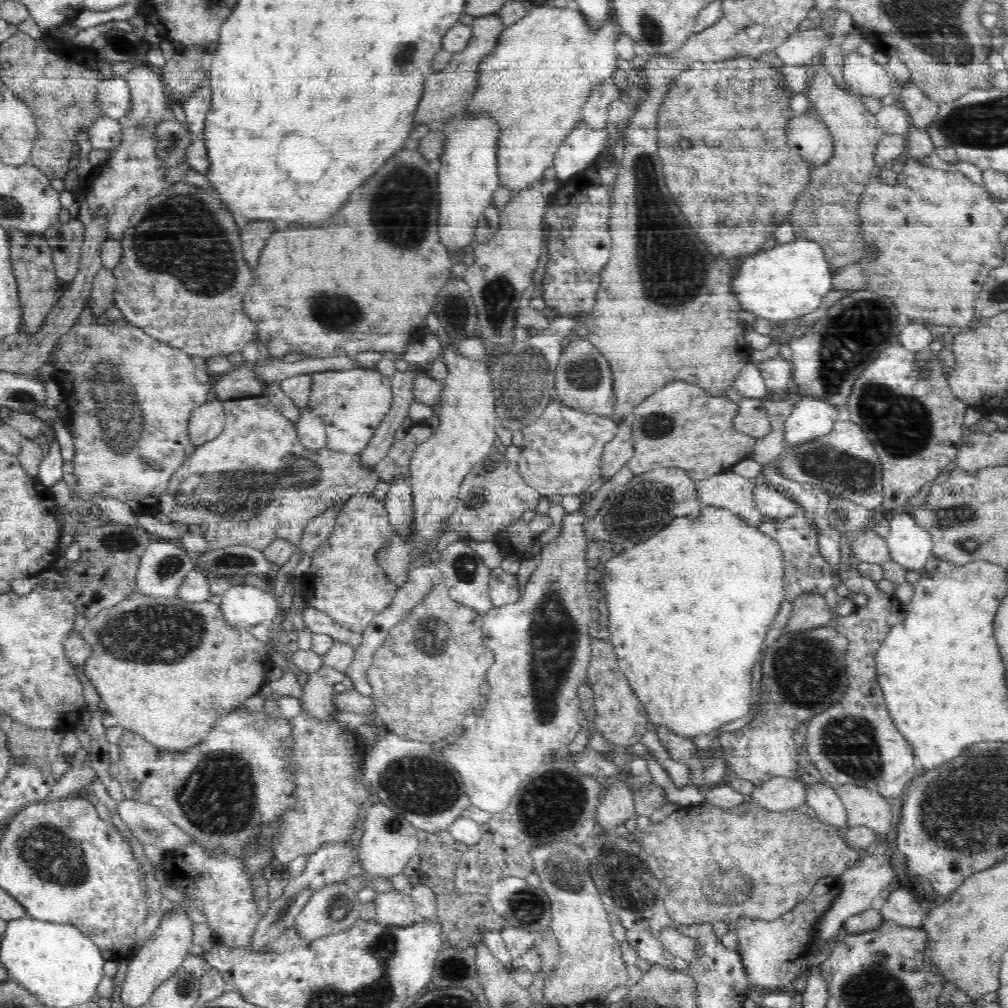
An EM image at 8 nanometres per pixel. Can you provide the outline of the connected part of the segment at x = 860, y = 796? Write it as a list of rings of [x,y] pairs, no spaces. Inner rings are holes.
[[[846,784],[836,791],[847,812],[846,827],[867,826],[879,838],[892,828],[890,799],[854,784]]]

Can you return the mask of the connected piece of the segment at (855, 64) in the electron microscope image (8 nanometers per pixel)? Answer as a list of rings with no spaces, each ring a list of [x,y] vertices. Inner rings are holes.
[[[856,50],[845,56],[842,76],[848,84],[848,93],[882,99],[891,95],[894,82],[888,69],[874,61],[873,56],[863,56]]]

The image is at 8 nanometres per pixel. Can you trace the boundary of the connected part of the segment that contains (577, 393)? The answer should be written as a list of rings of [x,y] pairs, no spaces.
[[[586,339],[574,340],[562,350],[555,370],[555,388],[557,395],[552,395],[551,399],[560,400],[570,408],[603,417],[610,417],[613,413],[615,394],[609,362]]]

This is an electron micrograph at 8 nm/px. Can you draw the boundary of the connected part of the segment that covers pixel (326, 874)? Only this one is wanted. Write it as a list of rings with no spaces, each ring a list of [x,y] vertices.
[[[348,838],[341,843],[328,843],[322,845],[316,852],[313,852],[308,858],[302,871],[296,874],[296,878],[292,878],[293,871],[288,866],[282,865],[280,861],[273,859],[266,865],[260,873],[266,880],[284,879],[287,885],[284,887],[282,894],[269,902],[266,913],[260,917],[254,936],[250,941],[250,949],[258,950],[258,953],[266,953],[271,950],[271,945],[276,943],[284,931],[294,928],[294,920],[306,903],[312,898],[312,894],[316,890],[322,890],[326,886],[332,884],[344,883],[347,878],[354,860],[356,860],[356,849],[352,847],[352,839]]]

